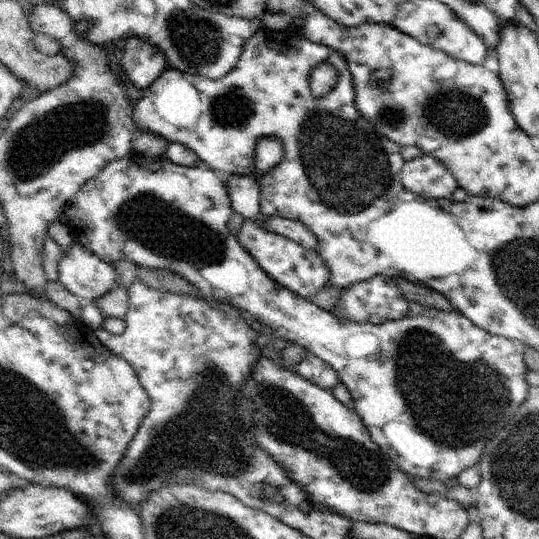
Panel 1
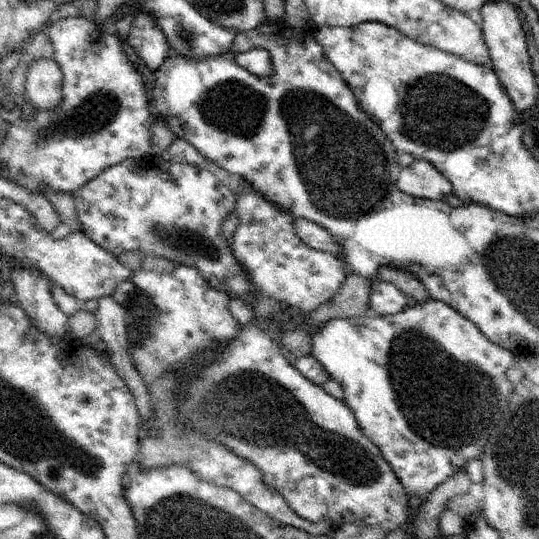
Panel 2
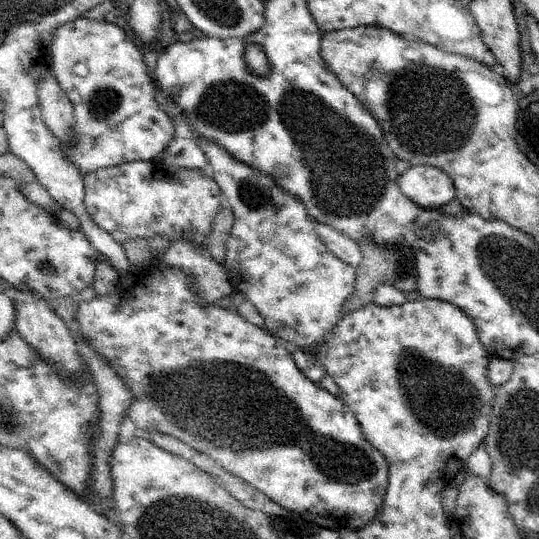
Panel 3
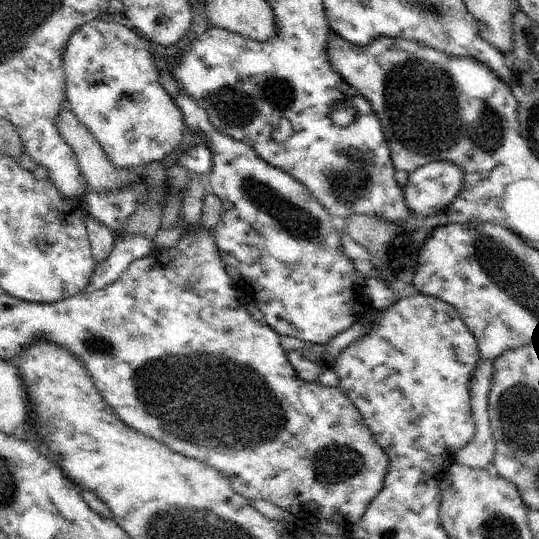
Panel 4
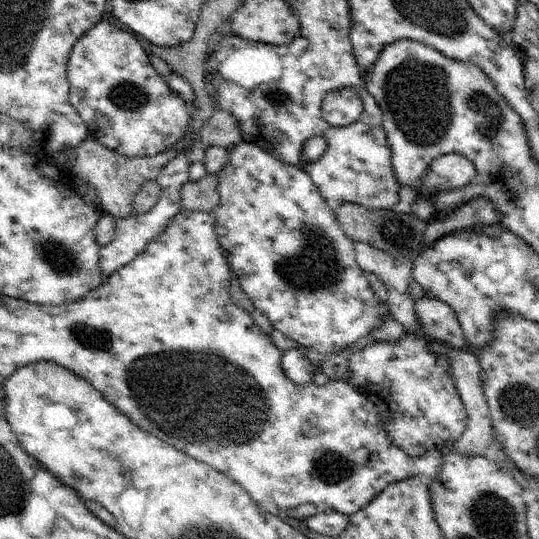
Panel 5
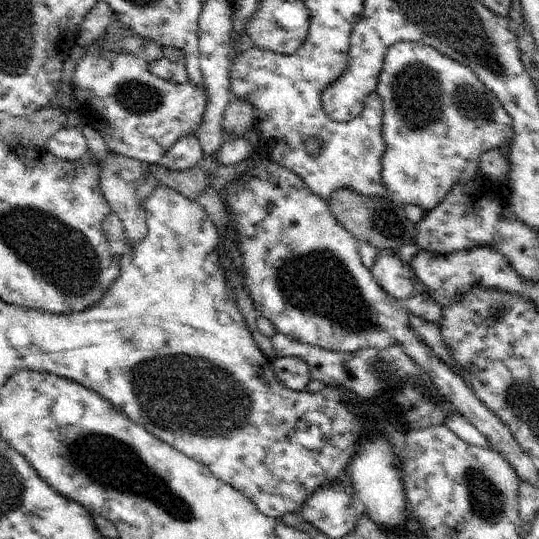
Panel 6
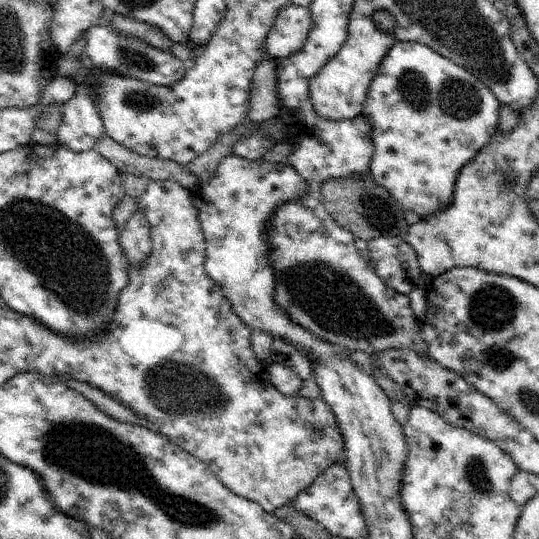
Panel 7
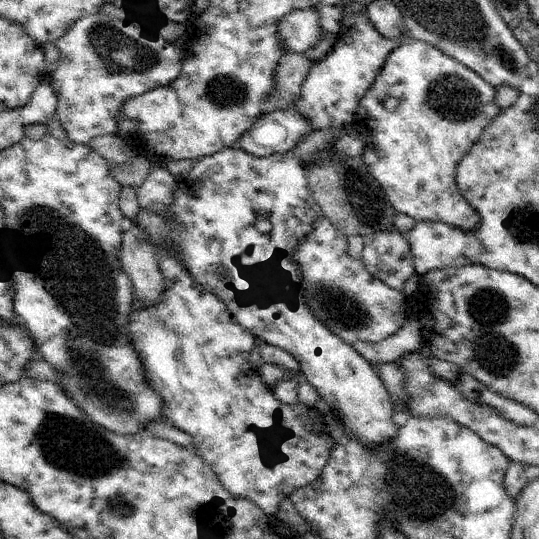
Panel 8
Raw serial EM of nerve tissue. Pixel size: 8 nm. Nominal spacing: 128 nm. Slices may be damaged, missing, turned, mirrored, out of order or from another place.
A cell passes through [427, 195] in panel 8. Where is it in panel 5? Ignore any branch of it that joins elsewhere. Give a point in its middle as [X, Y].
[432, 107]

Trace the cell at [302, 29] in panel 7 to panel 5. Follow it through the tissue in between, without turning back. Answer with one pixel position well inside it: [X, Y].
[264, 19]

